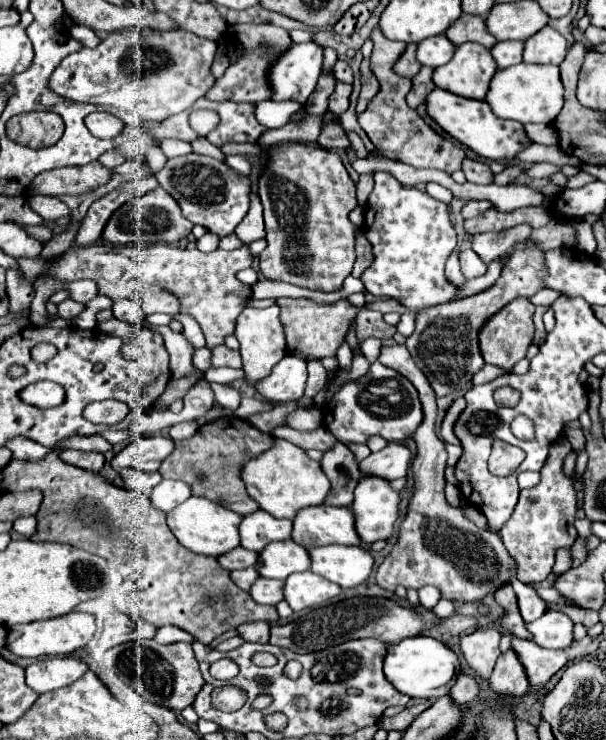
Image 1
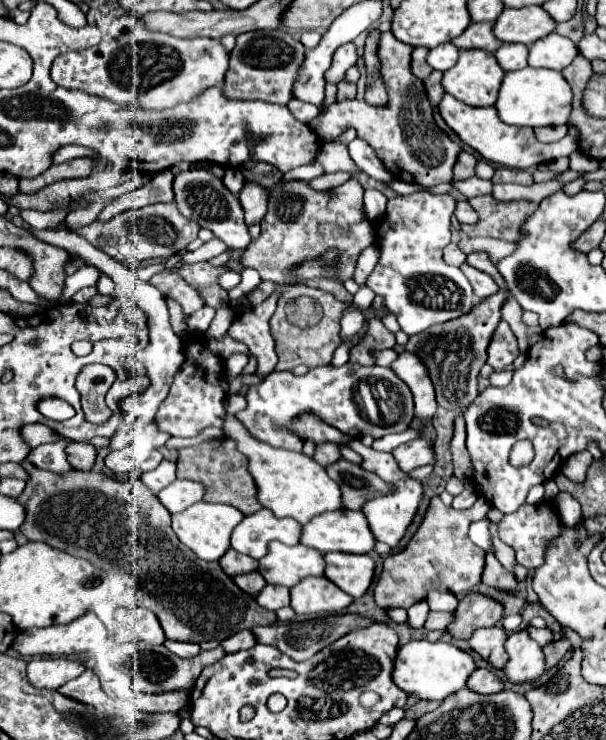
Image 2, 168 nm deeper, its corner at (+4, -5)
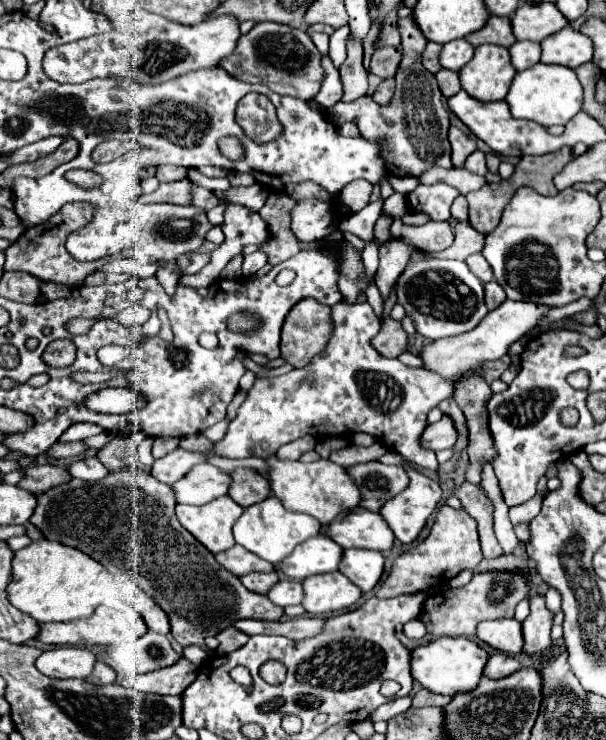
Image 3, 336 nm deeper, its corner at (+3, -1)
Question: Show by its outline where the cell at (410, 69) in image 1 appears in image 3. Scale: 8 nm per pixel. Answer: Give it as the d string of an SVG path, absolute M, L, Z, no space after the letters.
M428 42L426 48L424 48L422 64L424 64L424 68L426 68L428 72L432 72L432 74L436 74L436 72L442 68L442 66L440 66L440 60L438 60L440 50L442 50L442 44L436 44L436 42Z

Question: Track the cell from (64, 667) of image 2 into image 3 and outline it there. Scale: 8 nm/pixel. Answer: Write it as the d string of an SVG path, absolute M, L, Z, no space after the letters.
M60 646L44 652L36 666L42 674L54 678L86 678L92 674L96 664L96 654L86 648Z

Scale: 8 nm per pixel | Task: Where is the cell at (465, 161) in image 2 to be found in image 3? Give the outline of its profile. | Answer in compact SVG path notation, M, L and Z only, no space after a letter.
M450 126L448 130L448 140L452 144L452 164L456 168L462 168L464 166L464 160L476 150L476 140L466 136L460 128L456 126Z

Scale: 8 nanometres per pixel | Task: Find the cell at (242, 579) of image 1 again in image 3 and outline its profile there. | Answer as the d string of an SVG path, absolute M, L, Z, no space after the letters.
M270 572L270 574L246 574L240 578L242 584L250 590L250 592L256 592L256 594L268 594L268 590L278 582L278 576L276 572Z

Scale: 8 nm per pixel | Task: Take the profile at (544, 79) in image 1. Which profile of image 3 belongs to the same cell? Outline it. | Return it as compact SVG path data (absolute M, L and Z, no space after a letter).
M534 64L532 68L518 72L512 80L510 92L506 96L506 102L510 104L510 112L516 118L534 120L542 126L554 126L554 124L566 124L582 110L582 88L580 80L576 78L576 72L568 66L552 66L552 64Z

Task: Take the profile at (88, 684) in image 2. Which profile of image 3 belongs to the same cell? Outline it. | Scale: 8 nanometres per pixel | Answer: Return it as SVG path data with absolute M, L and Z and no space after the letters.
M98 662L94 672L90 674L90 678L86 678L86 680L94 682L94 684L112 684L112 682L116 682L116 672L108 664Z

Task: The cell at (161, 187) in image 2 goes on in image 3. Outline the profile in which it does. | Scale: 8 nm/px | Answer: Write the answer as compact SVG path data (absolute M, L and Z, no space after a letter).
M178 180L170 184L160 184L156 192L142 194L142 202L170 202L170 204L192 204L190 180Z

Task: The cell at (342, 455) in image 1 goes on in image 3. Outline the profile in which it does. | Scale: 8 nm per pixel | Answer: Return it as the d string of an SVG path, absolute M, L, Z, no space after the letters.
M380 462L356 464L348 468L350 476L362 492L362 508L378 512L390 498L406 490L410 478L400 466L386 466Z

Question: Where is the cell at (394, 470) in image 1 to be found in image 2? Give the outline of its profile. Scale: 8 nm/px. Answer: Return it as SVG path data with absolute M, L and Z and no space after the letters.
M429 438L411 440L407 444L401 444L399 448L393 450L393 456L395 456L401 472L405 472L405 474L415 470L415 468L419 468L419 466L435 462L433 442Z

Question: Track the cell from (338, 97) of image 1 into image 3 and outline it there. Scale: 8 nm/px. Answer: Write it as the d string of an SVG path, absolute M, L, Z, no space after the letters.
M346 38L346 60L340 66L340 78L344 84L344 102L354 102L368 92L368 74L362 66L362 40Z

